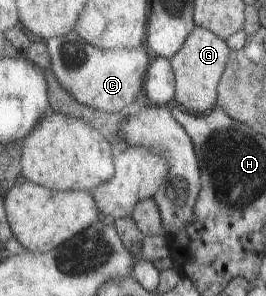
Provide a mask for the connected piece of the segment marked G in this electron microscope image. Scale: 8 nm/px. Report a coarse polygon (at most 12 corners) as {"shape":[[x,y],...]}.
{"shape":[[198,26],[173,57],[176,102],[216,110],[232,52]]}

